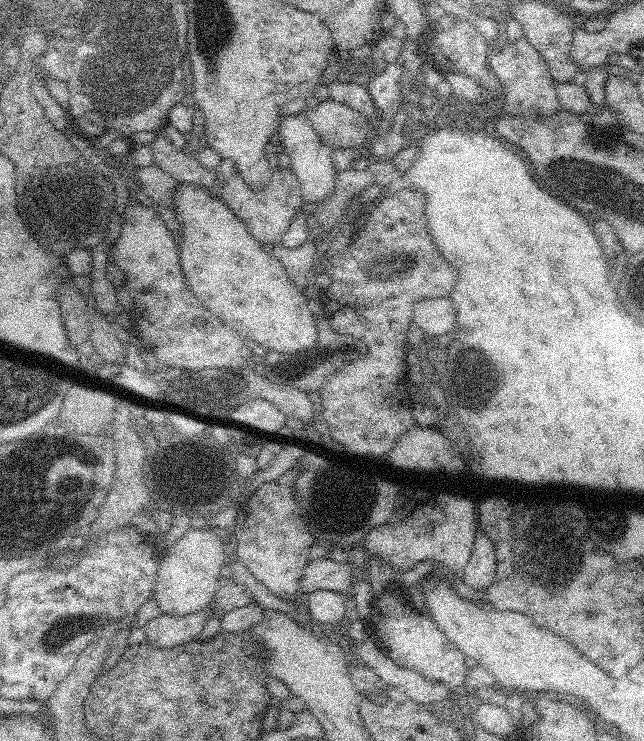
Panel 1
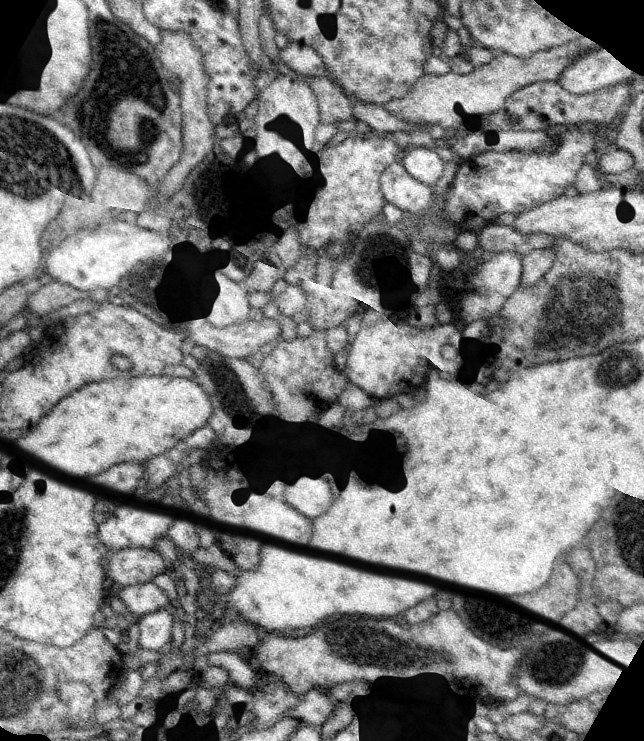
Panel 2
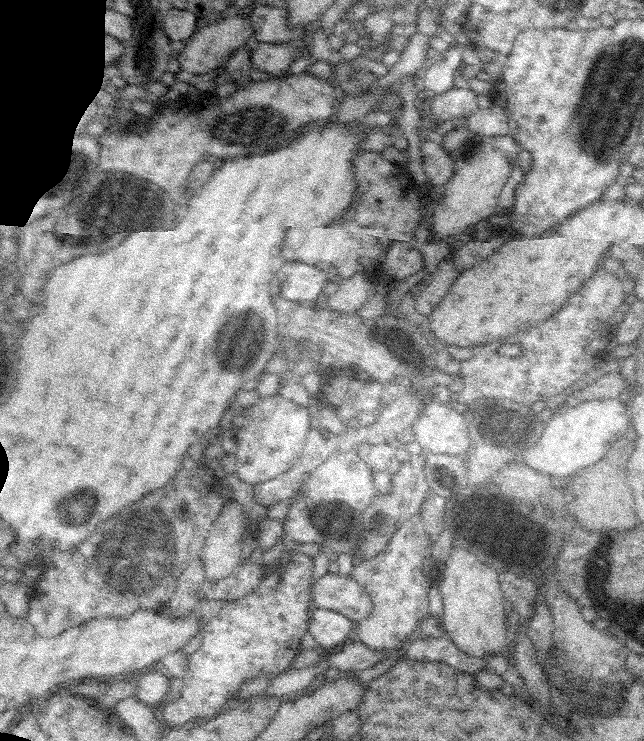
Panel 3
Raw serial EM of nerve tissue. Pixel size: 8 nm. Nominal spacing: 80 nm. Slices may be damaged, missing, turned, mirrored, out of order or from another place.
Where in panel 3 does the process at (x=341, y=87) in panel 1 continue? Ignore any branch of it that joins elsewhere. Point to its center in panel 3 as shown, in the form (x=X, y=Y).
(x=456, y=103)

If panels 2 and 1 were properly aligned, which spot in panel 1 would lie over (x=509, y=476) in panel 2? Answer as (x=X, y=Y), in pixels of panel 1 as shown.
(x=593, y=442)

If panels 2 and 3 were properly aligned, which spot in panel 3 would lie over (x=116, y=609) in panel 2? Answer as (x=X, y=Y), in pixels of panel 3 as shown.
(x=483, y=84)

